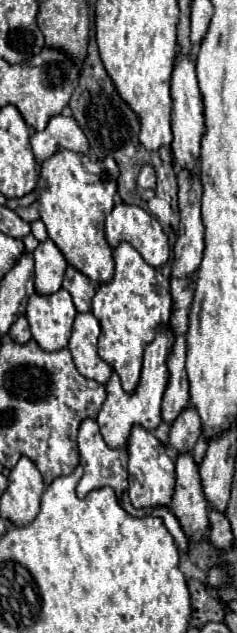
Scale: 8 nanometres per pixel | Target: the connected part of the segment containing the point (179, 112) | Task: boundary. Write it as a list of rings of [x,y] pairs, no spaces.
[[[178,53],[176,55],[176,63],[174,63],[174,71],[172,71],[172,89],[170,89],[170,97],[172,97],[172,155],[174,155],[174,163],[186,169],[194,169],[196,167],[196,159],[200,155],[200,139],[204,133],[204,117],[202,117],[202,95],[198,91],[198,81],[196,81],[196,63],[192,57]]]

